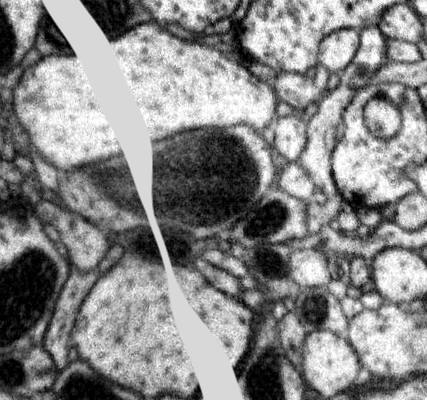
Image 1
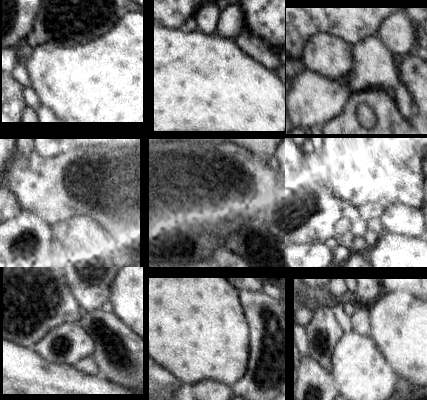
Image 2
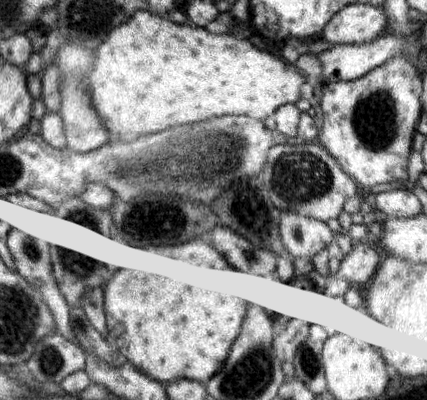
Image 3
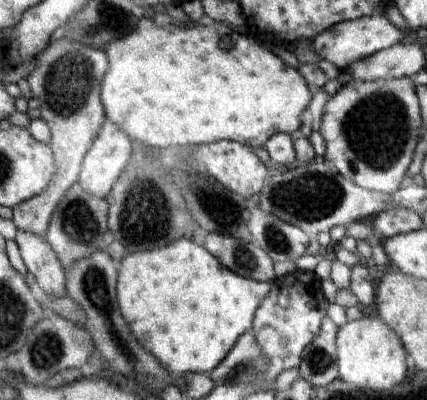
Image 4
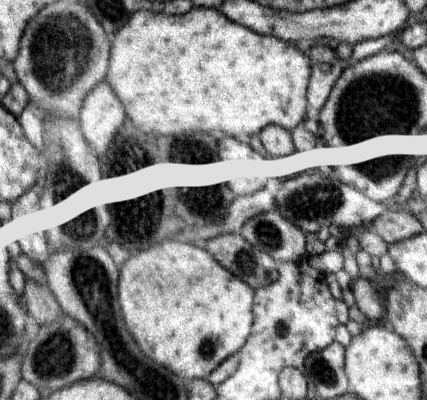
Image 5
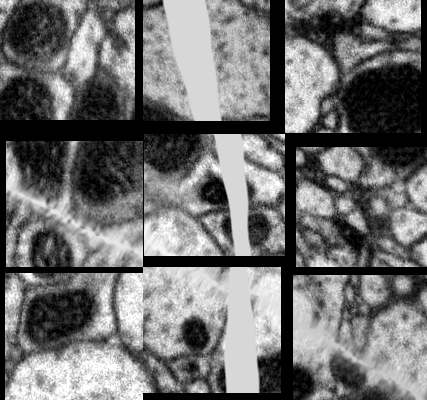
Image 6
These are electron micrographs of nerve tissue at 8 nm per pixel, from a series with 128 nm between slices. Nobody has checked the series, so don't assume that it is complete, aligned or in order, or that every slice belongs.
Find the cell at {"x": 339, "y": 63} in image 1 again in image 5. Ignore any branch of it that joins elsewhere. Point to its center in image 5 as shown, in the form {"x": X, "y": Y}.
{"x": 375, "y": 15}

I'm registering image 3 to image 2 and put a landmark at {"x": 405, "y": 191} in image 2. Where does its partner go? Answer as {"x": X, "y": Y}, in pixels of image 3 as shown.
{"x": 398, "y": 175}

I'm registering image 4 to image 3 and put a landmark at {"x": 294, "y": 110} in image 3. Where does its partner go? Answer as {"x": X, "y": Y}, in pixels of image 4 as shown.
{"x": 291, "y": 133}

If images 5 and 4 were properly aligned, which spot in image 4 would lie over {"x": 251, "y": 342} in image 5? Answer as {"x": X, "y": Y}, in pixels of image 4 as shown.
{"x": 250, "y": 336}

